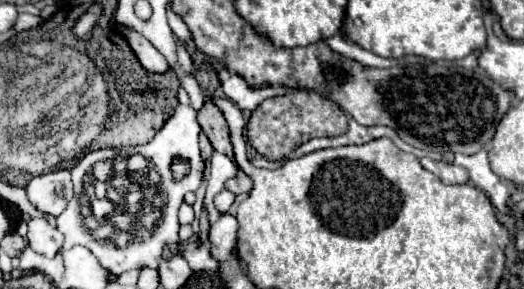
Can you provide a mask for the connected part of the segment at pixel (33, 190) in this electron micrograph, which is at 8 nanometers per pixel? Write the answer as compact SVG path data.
M54 170L48 174L34 176L28 186L28 200L44 214L58 216L72 200L70 170Z

